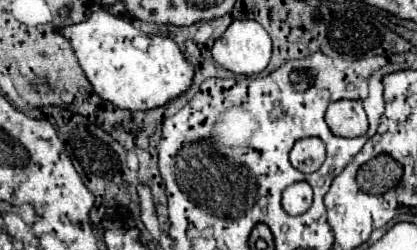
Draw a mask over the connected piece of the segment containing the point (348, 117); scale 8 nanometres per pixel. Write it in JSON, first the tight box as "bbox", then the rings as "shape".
{"bbox":[326,101,368,137],"shape":[[[334,101],[326,111],[326,125],[336,137],[362,137],[368,131],[368,119],[360,101]]]}

